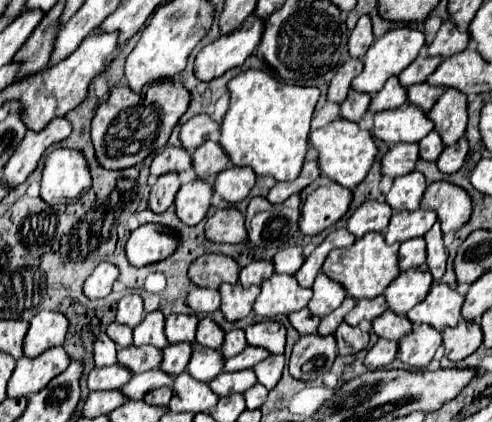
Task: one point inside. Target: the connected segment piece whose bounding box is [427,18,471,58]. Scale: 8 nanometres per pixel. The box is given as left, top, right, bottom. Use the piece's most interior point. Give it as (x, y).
(450, 39)

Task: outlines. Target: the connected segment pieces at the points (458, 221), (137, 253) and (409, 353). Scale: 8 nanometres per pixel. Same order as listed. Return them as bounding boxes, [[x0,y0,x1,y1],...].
[[421,180,473,232],[125,224,179,266],[399,324,441,368]]

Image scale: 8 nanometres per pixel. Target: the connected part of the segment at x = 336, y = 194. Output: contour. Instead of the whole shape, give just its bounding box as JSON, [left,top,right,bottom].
[301,176,353,234]

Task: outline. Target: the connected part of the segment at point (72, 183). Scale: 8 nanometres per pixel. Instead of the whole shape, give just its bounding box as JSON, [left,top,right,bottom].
[41,148,91,204]

